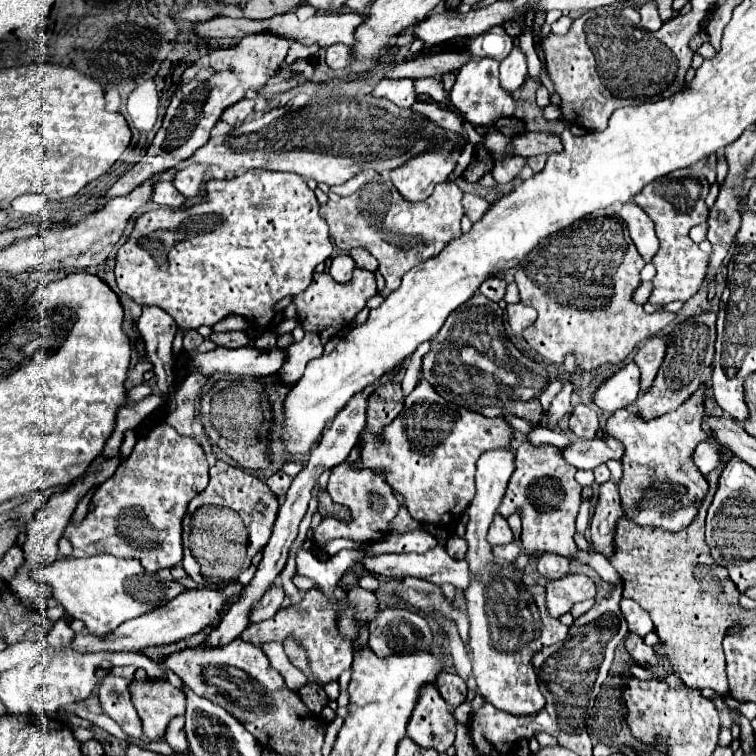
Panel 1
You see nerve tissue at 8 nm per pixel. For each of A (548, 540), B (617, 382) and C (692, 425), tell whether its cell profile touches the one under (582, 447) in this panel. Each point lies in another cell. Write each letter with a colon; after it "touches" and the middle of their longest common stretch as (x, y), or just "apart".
A: touches (566, 460)
B: apart
C: touches (622, 453)

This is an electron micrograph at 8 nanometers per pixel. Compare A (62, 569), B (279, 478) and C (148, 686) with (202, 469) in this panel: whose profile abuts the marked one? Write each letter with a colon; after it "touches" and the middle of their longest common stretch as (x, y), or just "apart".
A: touches (125, 559)
B: apart
C: apart

